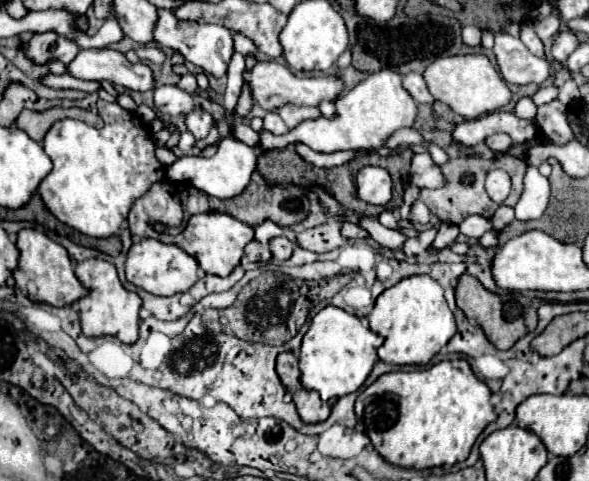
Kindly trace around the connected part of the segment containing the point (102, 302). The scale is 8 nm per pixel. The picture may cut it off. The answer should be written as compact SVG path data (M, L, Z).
M89 258L75 266L75 276L89 290L85 298L79 298L81 330L89 338L99 336L117 336L123 344L133 344L139 338L139 308L141 300L135 292L129 292L121 286L117 270L111 262L101 258Z

